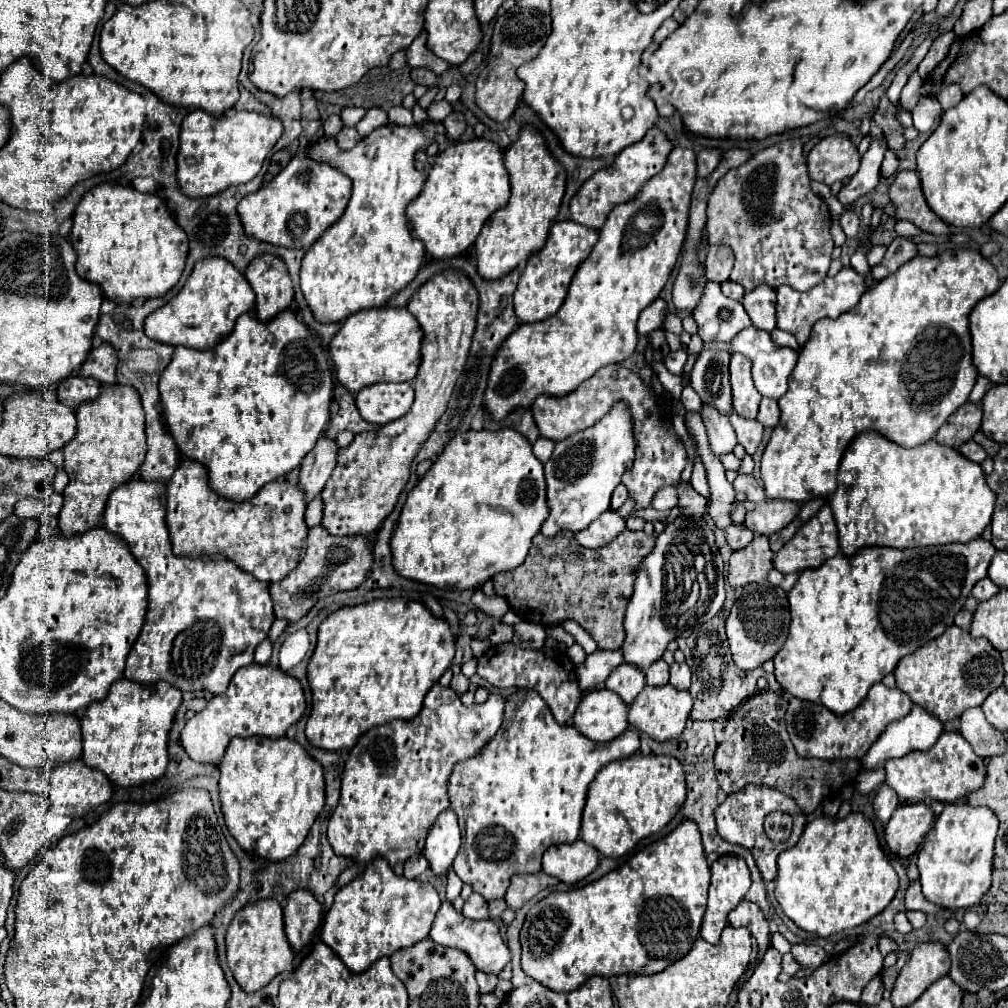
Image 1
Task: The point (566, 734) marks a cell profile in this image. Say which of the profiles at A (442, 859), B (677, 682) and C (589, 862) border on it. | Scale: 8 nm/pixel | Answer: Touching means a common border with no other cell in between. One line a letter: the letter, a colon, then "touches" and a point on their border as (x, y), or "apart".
A: touches (461, 834)
B: apart
C: touches (555, 845)

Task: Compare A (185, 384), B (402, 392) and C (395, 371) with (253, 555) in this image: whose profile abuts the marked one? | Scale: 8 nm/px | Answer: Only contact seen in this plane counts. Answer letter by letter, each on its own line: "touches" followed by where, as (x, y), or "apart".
A: touches (219, 493)
B: apart
C: apart

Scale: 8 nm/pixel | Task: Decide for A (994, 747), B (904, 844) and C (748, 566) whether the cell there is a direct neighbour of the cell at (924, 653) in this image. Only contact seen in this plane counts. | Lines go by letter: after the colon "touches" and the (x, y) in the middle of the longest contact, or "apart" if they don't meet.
A: touches (967, 709)
B: apart
C: apart

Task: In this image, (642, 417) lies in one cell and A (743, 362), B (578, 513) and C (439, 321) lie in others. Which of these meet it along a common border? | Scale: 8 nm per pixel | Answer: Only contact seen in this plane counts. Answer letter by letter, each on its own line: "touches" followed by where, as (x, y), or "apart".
A: apart
B: touches (603, 417)
C: apart

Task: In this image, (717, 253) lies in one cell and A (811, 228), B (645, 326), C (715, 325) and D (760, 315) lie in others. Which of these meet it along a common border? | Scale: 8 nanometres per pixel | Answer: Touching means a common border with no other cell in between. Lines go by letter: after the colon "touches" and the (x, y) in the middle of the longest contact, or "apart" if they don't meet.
A: touches (731, 252)
B: apart
C: touches (713, 281)
D: apart

